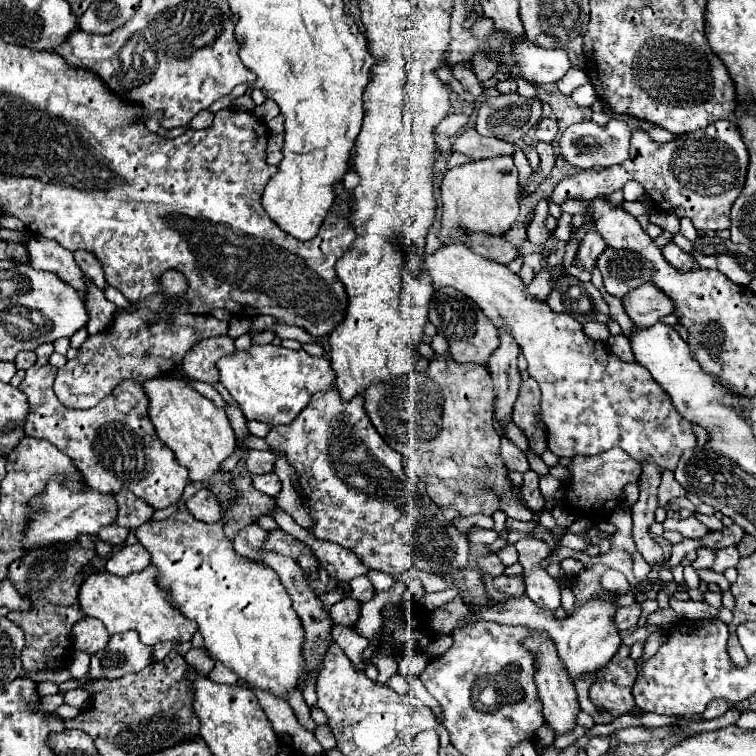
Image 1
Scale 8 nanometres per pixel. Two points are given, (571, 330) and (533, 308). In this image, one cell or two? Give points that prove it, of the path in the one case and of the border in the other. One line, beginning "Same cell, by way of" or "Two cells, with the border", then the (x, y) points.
Same cell, by way of (560, 339)

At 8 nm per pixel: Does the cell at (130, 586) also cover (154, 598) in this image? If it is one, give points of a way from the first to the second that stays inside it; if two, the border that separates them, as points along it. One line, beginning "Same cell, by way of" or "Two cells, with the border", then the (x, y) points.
Same cell, by way of (144, 585)

